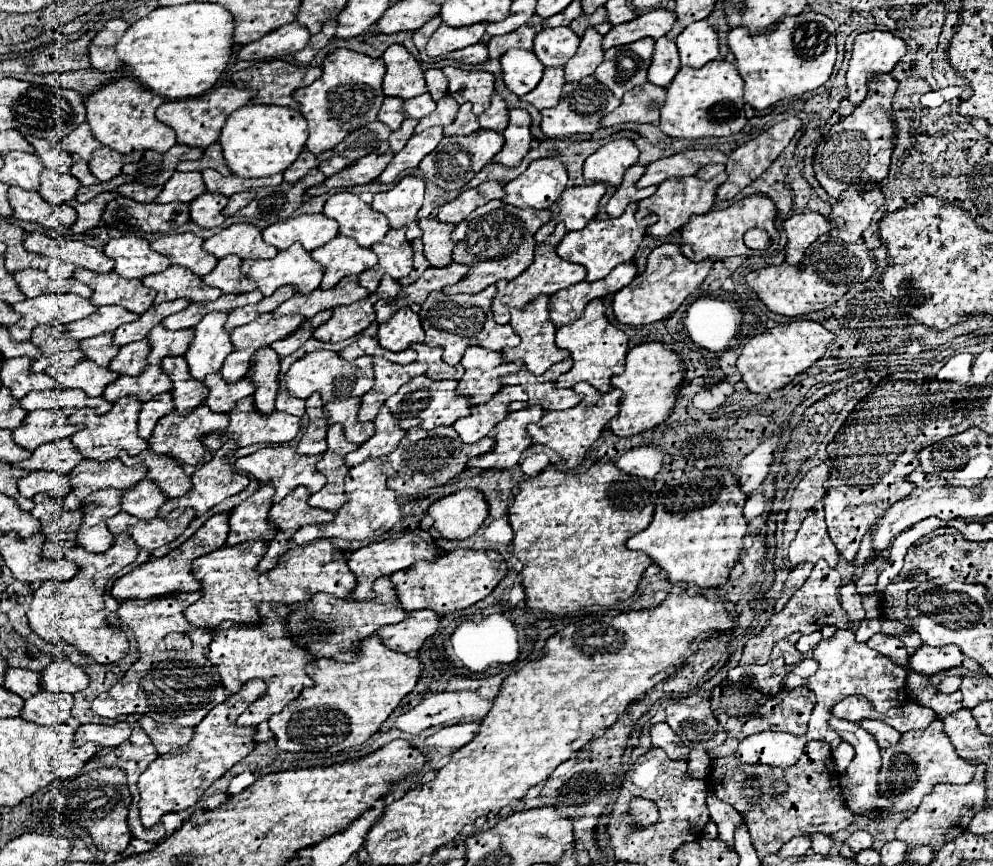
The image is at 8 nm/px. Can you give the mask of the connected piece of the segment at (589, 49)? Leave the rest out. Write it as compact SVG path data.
M588 28L580 40L576 54L564 66L566 82L578 82L586 76L592 76L594 70L600 66L602 58L602 36L594 28Z

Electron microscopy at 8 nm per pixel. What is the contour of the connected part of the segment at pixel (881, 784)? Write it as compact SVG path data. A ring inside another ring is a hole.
M938 718L922 732L918 730L902 734L898 744L880 748L880 754L882 754L882 768L878 772L878 792L880 796L892 802L892 808L878 808L876 820L884 820L892 814L900 814L906 810L916 810L922 796L928 794L938 782L966 784L976 774L976 762L964 760L956 754L956 748L946 736L944 724Z

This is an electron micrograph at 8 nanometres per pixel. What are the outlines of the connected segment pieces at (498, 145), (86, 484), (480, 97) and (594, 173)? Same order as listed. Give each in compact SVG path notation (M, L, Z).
M476 130L470 136L456 136L456 138L444 138L426 158L422 158L418 170L424 180L434 182L442 190L462 190L492 158L502 150L504 138L498 132L492 130Z
M118 458L106 460L106 462L96 462L96 460L82 460L70 474L70 494L64 498L64 508L66 510L78 510L82 500L96 490L106 490L106 488L118 488L126 490L138 480L146 476L146 470L142 466L130 468L124 466Z
M446 66L444 74L448 78L448 92L458 104L470 102L474 106L472 112L476 116L480 116L490 106L490 96L494 92L494 76L490 72Z
M612 140L598 148L584 162L584 180L620 186L626 168L638 162L638 148L632 140Z

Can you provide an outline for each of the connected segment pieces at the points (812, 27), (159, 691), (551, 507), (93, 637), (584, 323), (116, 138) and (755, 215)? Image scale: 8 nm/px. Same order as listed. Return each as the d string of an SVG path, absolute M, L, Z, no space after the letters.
M816 12L786 16L772 30L750 36L744 28L728 34L728 48L736 56L736 68L744 80L744 102L754 110L764 110L778 100L812 92L826 84L836 60L836 28L830 18Z
M184 596L124 600L120 604L116 614L120 622L134 632L140 658L110 690L92 700L92 710L98 716L118 718L124 714L148 714L158 722L194 728L206 712L226 700L222 680L218 680L218 674L206 658L212 632L188 624L182 614L186 606L188 600Z
M596 462L582 474L564 474L554 466L548 466L536 478L520 482L520 492L508 510L508 520L514 530L512 554L524 564L520 578L526 606L540 612L568 614L594 604L612 606L628 600L652 560L642 552L628 550L626 540L650 524L654 502L656 494L652 480L626 476L624 472L618 472L612 462Z
M124 536L124 540L118 538L112 544L112 548L102 554L90 554L78 546L70 548L64 554L64 558L78 564L78 574L68 582L48 580L48 582L40 584L40 588L34 592L34 598L32 598L32 604L28 610L30 630L46 642L52 642L52 640L68 642L76 650L80 650L82 654L90 656L92 660L96 660L100 664L118 662L128 650L128 640L122 632L118 632L106 624L102 588L96 584L96 578L110 580L116 572L120 572L124 566L128 566L130 562L136 560L136 552L138 552L138 548L136 548L134 540L130 540L130 536Z
M602 300L588 302L578 320L558 328L556 330L556 346L558 348L568 348L570 358L574 360L574 366L556 380L558 388L572 388L578 382L588 382L600 394L606 394L610 390L610 378L614 374L624 372L624 356L628 352L628 338L626 338L626 334L622 330L614 328L606 320Z
M120 78L114 84L108 84L106 88L100 88L94 92L86 102L86 122L94 134L96 140L100 140L104 146L120 152L120 154L132 154L134 150L154 150L154 152L166 152L176 144L176 134L166 124L158 122L154 112L162 104L162 96L154 96L148 88L142 88L132 78Z
M748 196L724 210L710 210L706 214L694 214L690 216L688 224L682 228L682 252L692 262L700 262L706 258L720 260L728 256L760 254L760 250L752 250L744 244L744 234L750 228L762 228L770 234L772 240L778 240L778 232L774 228L774 216L776 216L776 206L766 196Z

